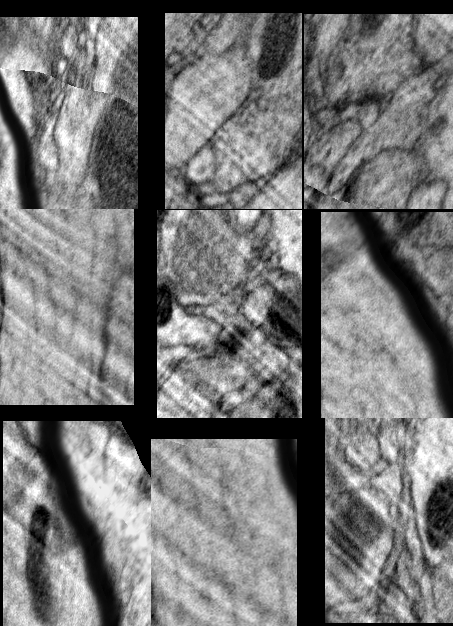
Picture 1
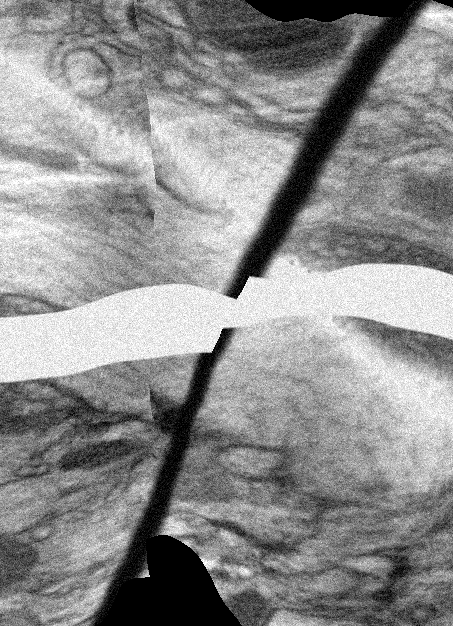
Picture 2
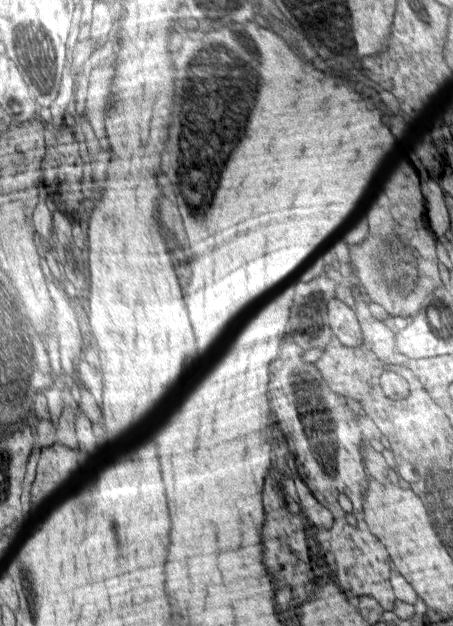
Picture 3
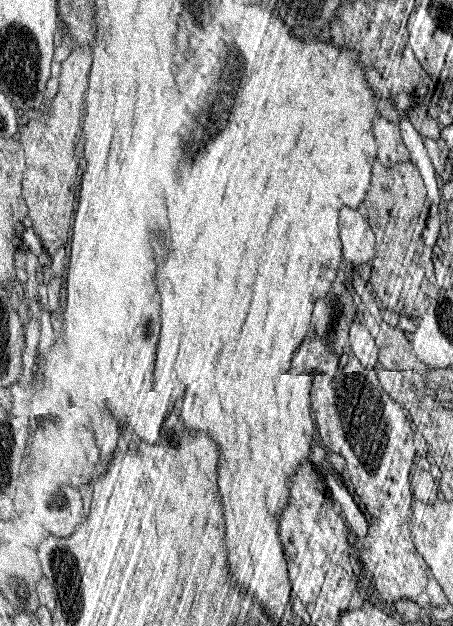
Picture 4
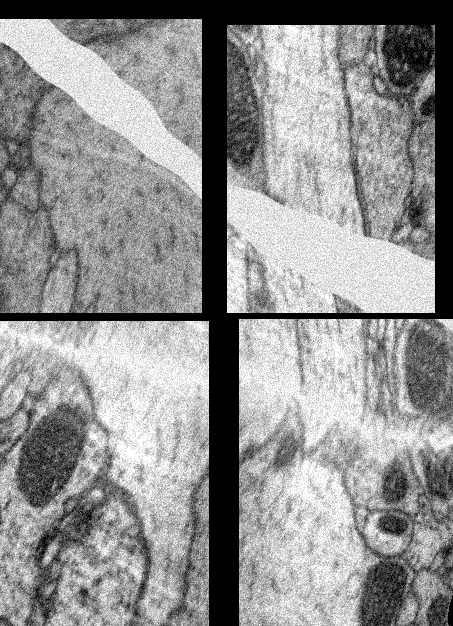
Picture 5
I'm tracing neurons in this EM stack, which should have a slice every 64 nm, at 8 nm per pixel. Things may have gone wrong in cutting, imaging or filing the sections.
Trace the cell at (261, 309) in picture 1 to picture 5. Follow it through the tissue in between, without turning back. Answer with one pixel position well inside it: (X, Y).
(12, 396)

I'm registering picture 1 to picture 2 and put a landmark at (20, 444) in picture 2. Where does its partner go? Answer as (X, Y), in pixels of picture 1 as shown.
(278, 127)

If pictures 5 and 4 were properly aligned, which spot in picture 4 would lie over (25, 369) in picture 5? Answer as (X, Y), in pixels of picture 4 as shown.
(361, 326)

